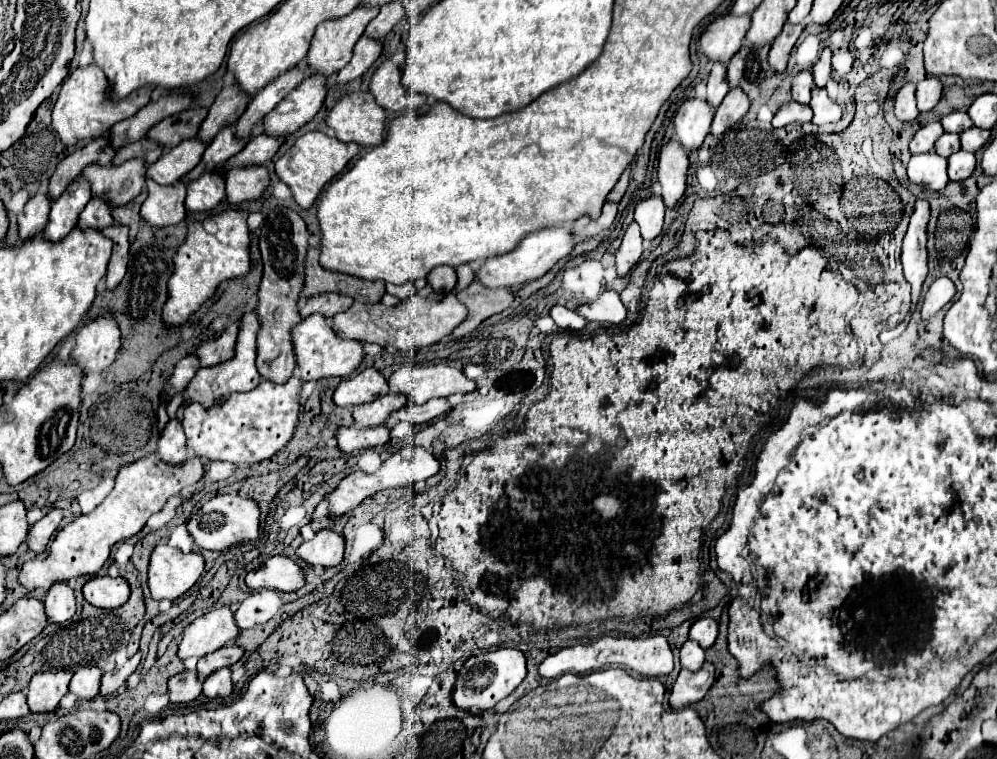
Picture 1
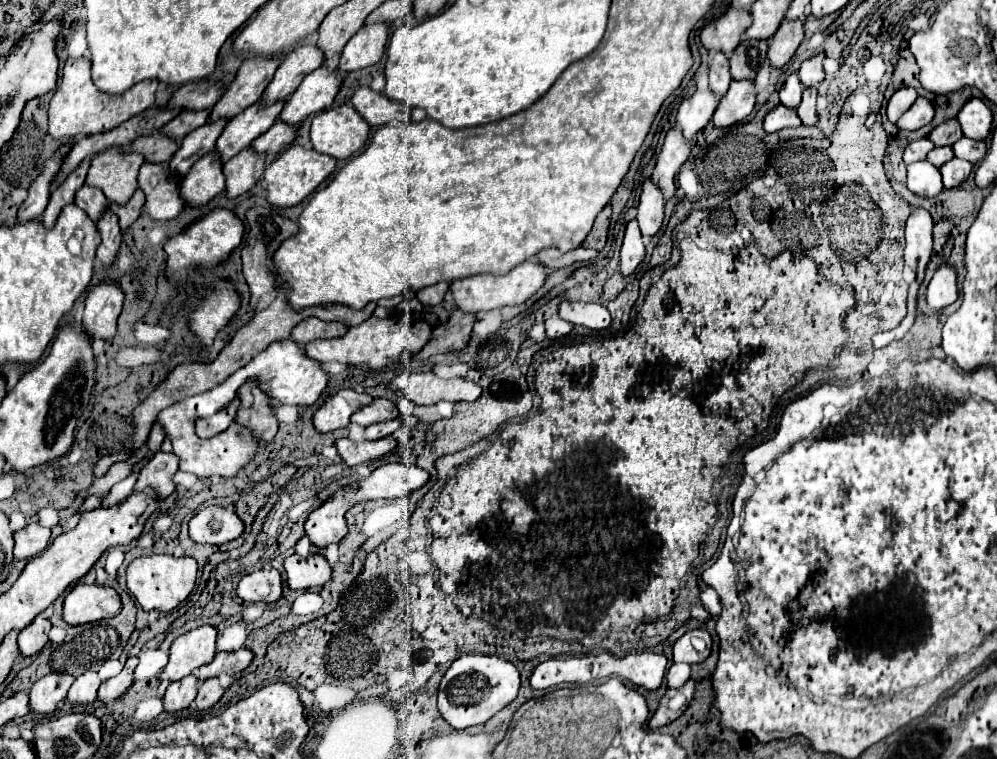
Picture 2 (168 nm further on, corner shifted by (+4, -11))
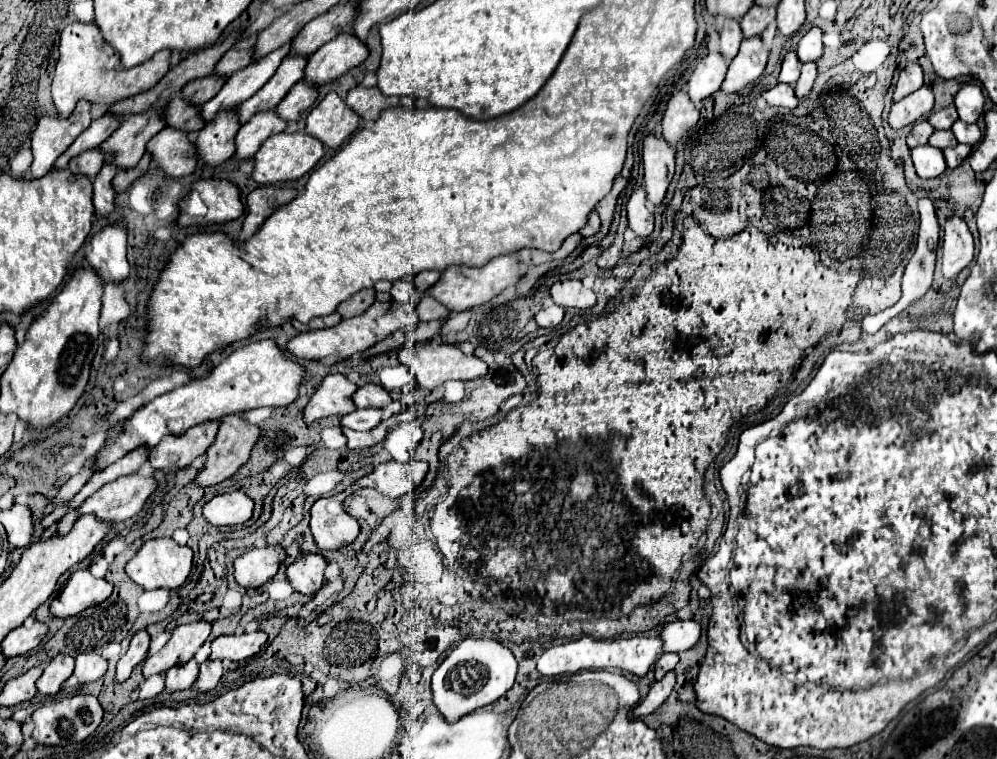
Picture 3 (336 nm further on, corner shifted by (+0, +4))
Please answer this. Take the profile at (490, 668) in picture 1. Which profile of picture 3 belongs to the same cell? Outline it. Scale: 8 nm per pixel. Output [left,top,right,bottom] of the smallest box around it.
[433,639,517,723]

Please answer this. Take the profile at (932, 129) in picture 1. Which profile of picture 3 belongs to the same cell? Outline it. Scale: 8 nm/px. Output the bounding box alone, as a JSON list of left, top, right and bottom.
[907,119,933,149]

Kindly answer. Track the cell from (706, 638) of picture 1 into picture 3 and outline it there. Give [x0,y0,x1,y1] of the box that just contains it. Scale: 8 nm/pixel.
[663,621,701,653]

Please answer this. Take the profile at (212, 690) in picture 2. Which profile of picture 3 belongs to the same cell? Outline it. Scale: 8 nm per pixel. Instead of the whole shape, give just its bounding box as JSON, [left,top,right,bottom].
[195,661,223,693]

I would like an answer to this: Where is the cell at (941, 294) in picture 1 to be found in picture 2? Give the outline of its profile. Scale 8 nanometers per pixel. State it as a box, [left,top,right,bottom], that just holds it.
[927,264,959,310]

